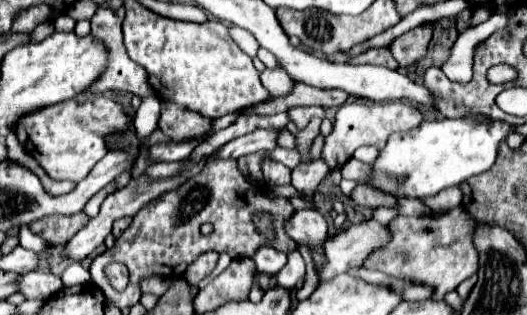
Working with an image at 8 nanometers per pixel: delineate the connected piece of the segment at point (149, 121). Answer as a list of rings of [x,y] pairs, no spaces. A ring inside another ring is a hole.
[[[157,96],[141,98],[141,106],[135,112],[135,122],[133,122],[141,146],[151,136],[151,132],[157,128],[157,122],[159,122],[159,100],[157,100]]]

